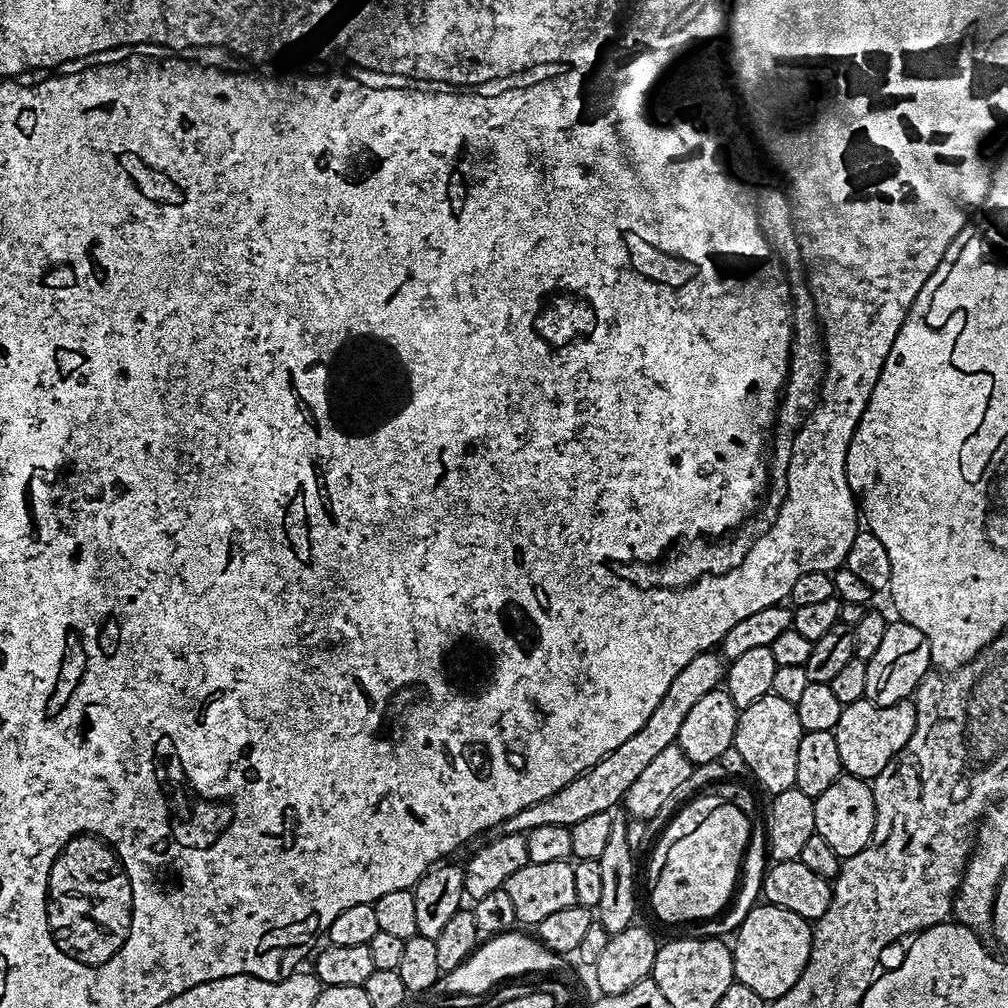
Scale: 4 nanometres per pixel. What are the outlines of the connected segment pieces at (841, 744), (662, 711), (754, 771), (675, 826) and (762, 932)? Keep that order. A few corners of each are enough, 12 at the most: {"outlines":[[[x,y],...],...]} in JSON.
{"outlines":[[[845,704],[841,769],[873,781],[910,742],[916,705]],[[719,651],[670,682],[638,734],[562,790],[499,826],[527,834],[612,812],[706,694],[726,680]],[[771,694],[736,718],[734,745],[768,794],[793,787],[805,730]],[[713,794],[660,836],[648,872],[668,924],[719,917],[750,817]],[[760,902],[734,933],[735,979],[769,1002],[798,982],[813,925]]]}

